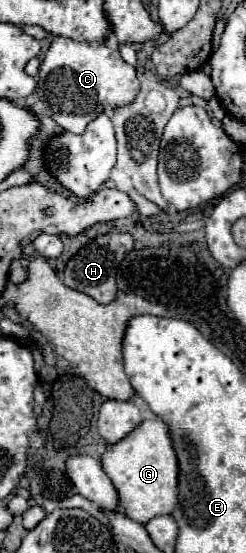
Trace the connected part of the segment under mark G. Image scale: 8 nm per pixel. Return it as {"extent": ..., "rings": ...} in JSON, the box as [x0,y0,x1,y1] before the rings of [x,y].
{"extent":[100,421,178,523],"rings":[[[142,421],[120,443],[108,445],[100,461],[118,491],[118,501],[122,509],[132,521],[148,523],[152,517],[170,515],[174,511],[178,503],[178,463],[164,421]]]}

